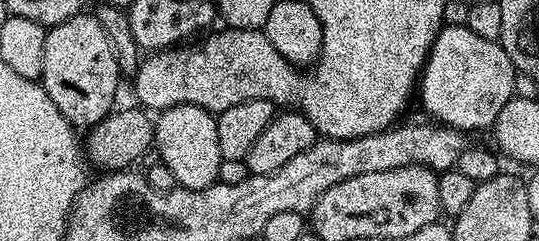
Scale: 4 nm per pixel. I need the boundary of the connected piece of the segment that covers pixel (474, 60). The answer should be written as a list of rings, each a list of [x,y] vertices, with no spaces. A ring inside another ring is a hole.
[[[444,26],[433,41],[417,84],[417,99],[423,102],[430,118],[462,133],[488,126],[489,113],[494,116],[516,94],[517,72],[498,41],[485,41],[469,28]]]

